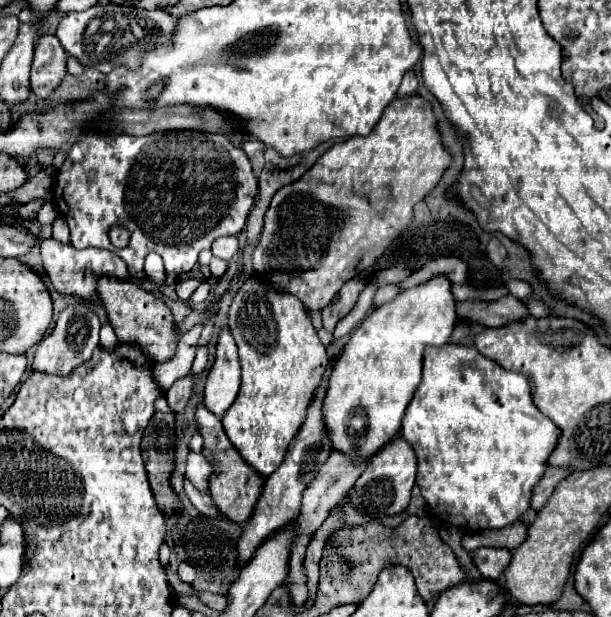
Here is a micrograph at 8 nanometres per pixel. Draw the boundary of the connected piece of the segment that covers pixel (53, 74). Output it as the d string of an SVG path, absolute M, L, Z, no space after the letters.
M54 34L40 36L34 48L34 62L30 72L30 86L38 98L48 98L50 92L66 76L68 52L64 52L60 40Z

